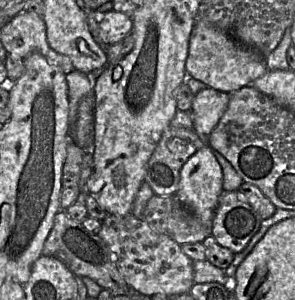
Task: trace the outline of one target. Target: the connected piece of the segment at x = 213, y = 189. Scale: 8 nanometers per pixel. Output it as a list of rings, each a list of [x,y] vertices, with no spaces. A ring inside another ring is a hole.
[[[203,146],[182,166],[179,187],[174,196],[198,216],[206,210],[215,211],[222,192],[222,168],[212,148]]]

